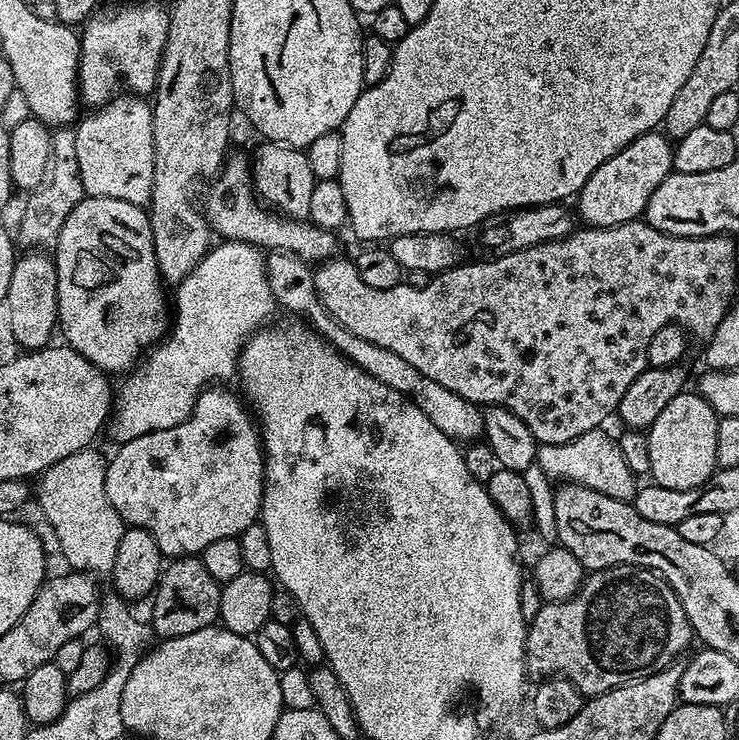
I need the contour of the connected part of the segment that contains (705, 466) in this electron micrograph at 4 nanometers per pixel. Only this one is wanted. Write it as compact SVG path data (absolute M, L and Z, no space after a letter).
M683 390L670 398L666 410L654 418L646 435L650 446L650 476L655 483L670 490L688 492L691 488L702 488L717 471L718 417L695 391Z

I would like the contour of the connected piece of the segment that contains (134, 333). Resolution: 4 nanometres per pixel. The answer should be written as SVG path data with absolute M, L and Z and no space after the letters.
M84 196L70 211L54 241L54 248L58 274L56 319L59 331L64 331L63 343L103 372L124 374L135 368L142 356L140 348L148 350L159 344L170 327L170 304L164 301L165 289L154 258L152 227L147 211L141 205L122 202L118 198Z

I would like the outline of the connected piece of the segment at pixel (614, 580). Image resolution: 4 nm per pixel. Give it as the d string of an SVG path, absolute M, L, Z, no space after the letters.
M623 564L588 572L580 589L568 600L541 603L538 614L534 614L528 624L524 663L529 677L569 680L585 697L591 698L662 670L673 663L679 657L676 655L693 640L694 633L682 610L682 602L678 602L668 583L646 568Z

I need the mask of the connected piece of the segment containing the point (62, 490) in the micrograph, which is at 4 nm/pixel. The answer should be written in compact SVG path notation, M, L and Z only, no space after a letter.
M89 446L54 462L54 466L45 468L38 477L38 483L34 488L34 500L40 503L56 540L60 543L60 552L68 563L69 569L85 574L97 574L96 572L111 573L114 562L118 558L118 542L122 542L122 534L125 530L124 519L110 506L110 498L106 498L106 456L95 452L95 447Z

